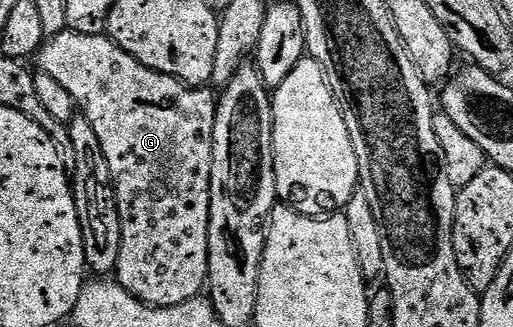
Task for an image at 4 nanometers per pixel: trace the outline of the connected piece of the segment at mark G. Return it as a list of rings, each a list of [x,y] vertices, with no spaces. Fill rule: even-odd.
[[[67,31],[45,39],[40,51],[34,57],[34,64],[39,71],[50,74],[74,98],[79,115],[85,116],[94,126],[94,134],[98,134],[98,142],[102,146],[102,154],[106,154],[108,169],[112,175],[112,188],[116,192],[116,208],[120,212],[120,257],[114,273],[115,283],[121,284],[127,292],[134,294],[147,304],[149,308],[169,308],[182,306],[182,302],[190,302],[205,291],[208,282],[208,235],[210,234],[210,170],[212,169],[212,143],[214,142],[214,122],[216,121],[216,105],[218,96],[211,87],[189,88],[178,78],[167,76],[161,72],[142,66],[126,50],[122,50],[107,35],[91,36],[81,32]]]

